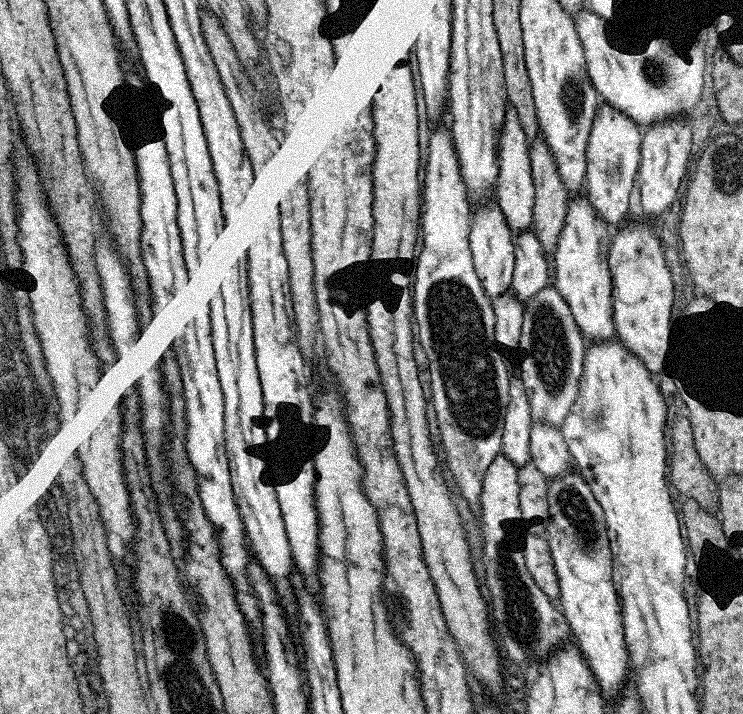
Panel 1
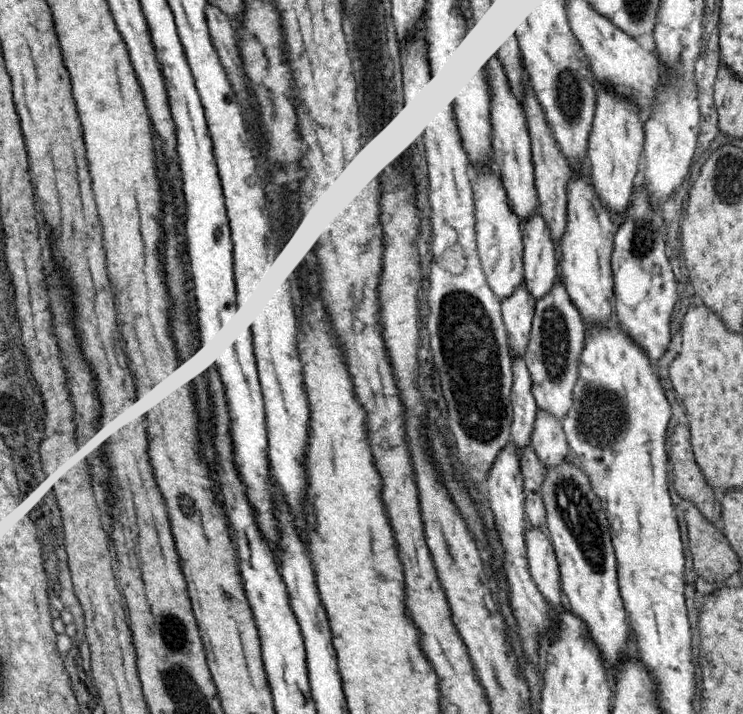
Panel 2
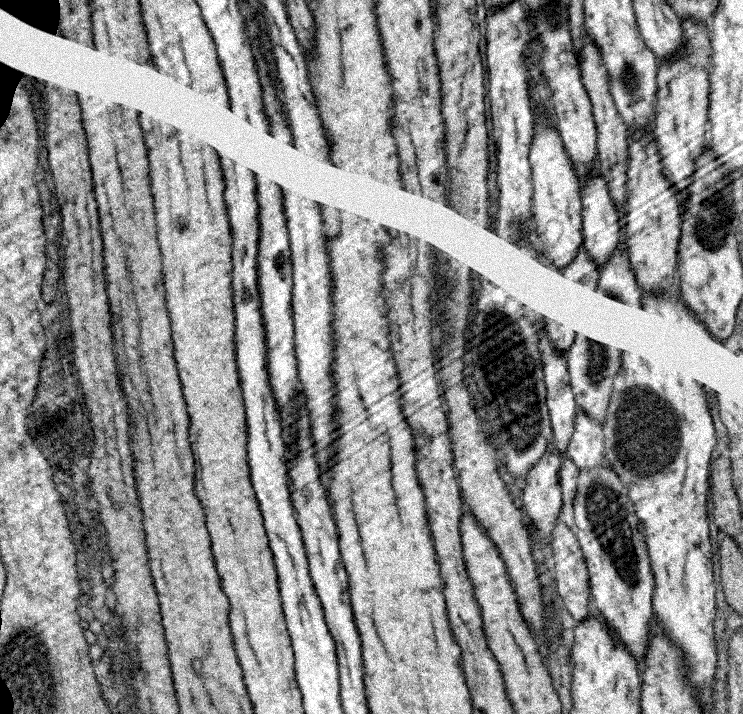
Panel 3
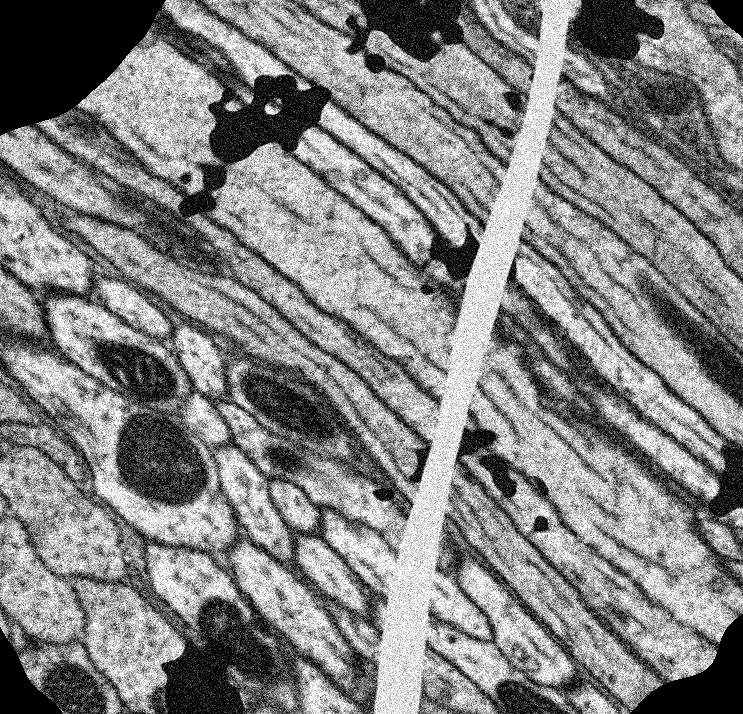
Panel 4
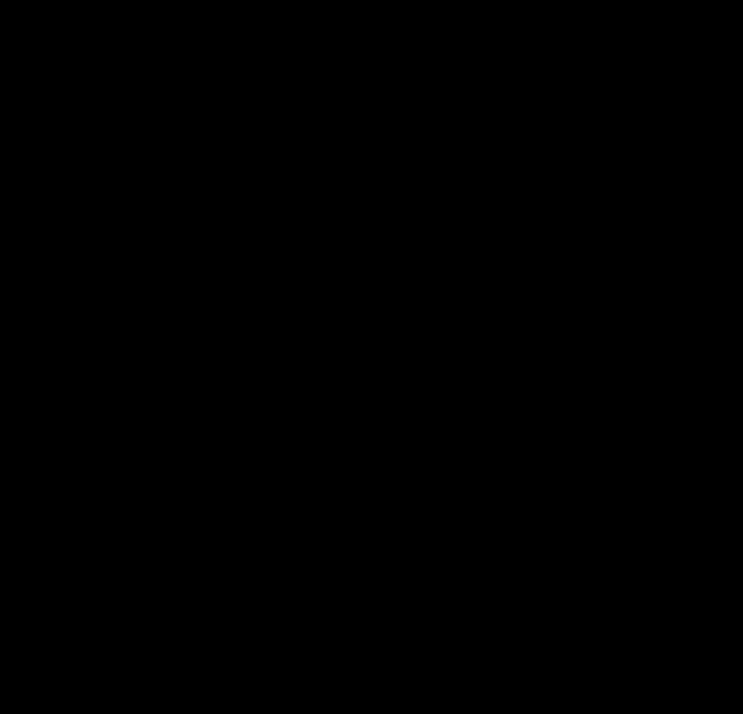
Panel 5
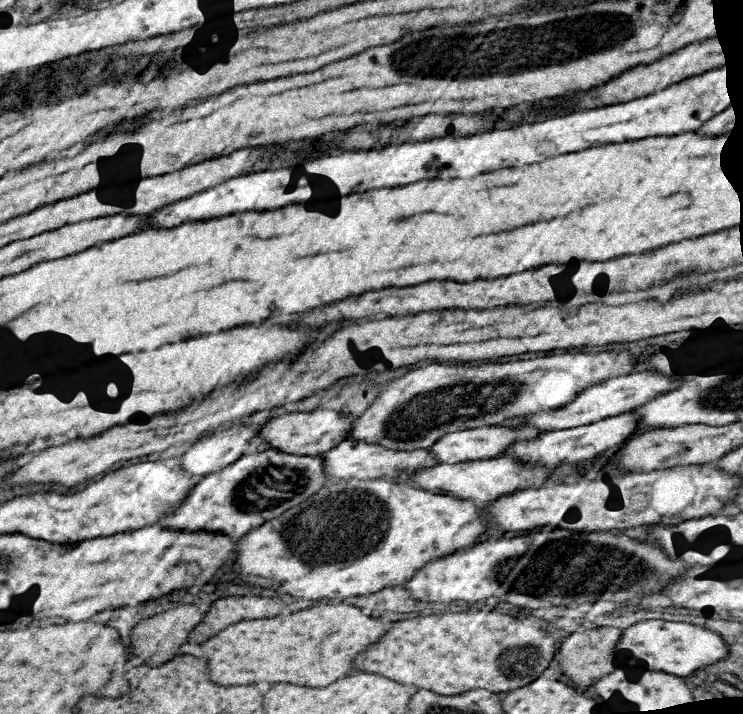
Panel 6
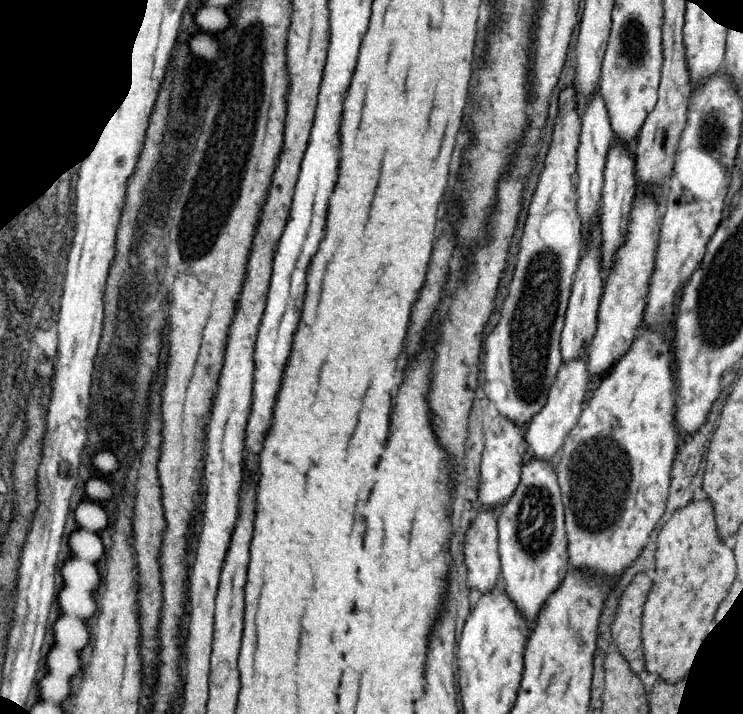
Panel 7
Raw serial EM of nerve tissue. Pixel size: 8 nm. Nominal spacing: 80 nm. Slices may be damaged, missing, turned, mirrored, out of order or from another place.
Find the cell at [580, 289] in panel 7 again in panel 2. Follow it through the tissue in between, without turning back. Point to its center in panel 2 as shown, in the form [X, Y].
[517, 312]

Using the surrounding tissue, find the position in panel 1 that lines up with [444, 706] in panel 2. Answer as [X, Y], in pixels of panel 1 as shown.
[431, 693]

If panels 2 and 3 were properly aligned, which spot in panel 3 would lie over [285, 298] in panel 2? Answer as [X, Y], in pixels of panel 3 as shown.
[333, 318]

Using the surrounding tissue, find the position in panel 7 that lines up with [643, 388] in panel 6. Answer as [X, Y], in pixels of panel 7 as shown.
[591, 153]

